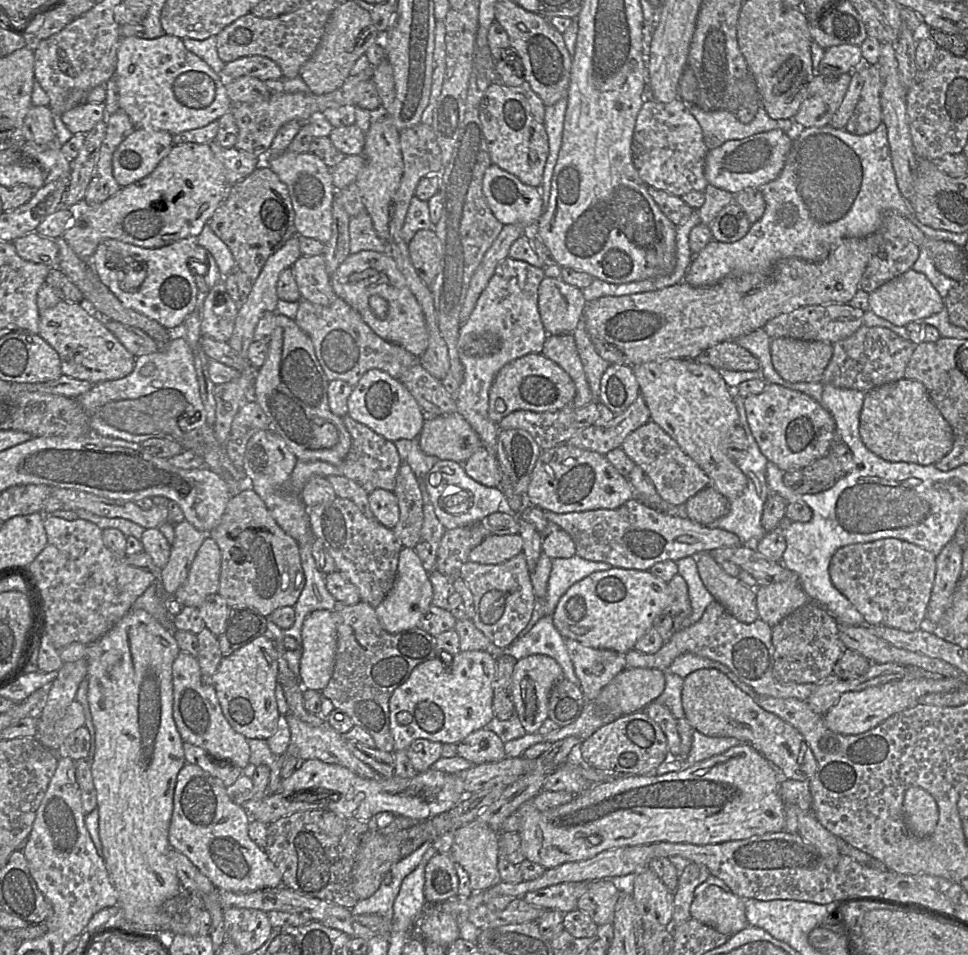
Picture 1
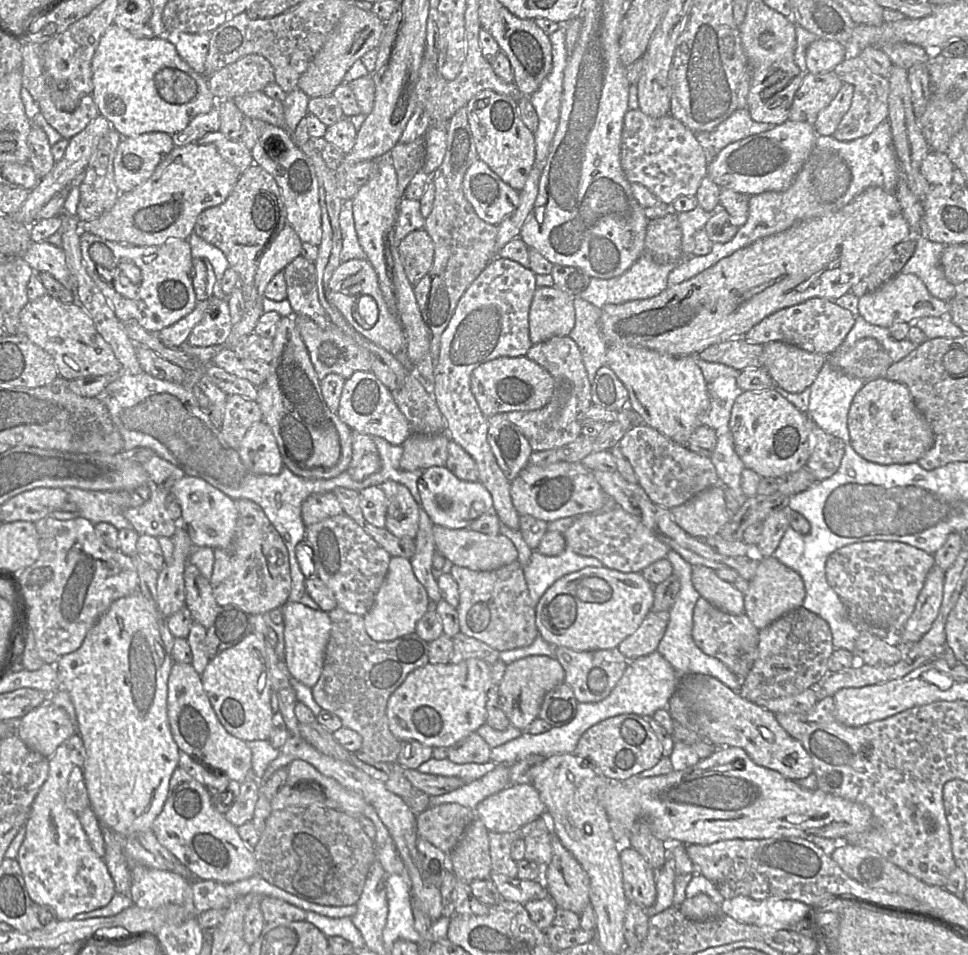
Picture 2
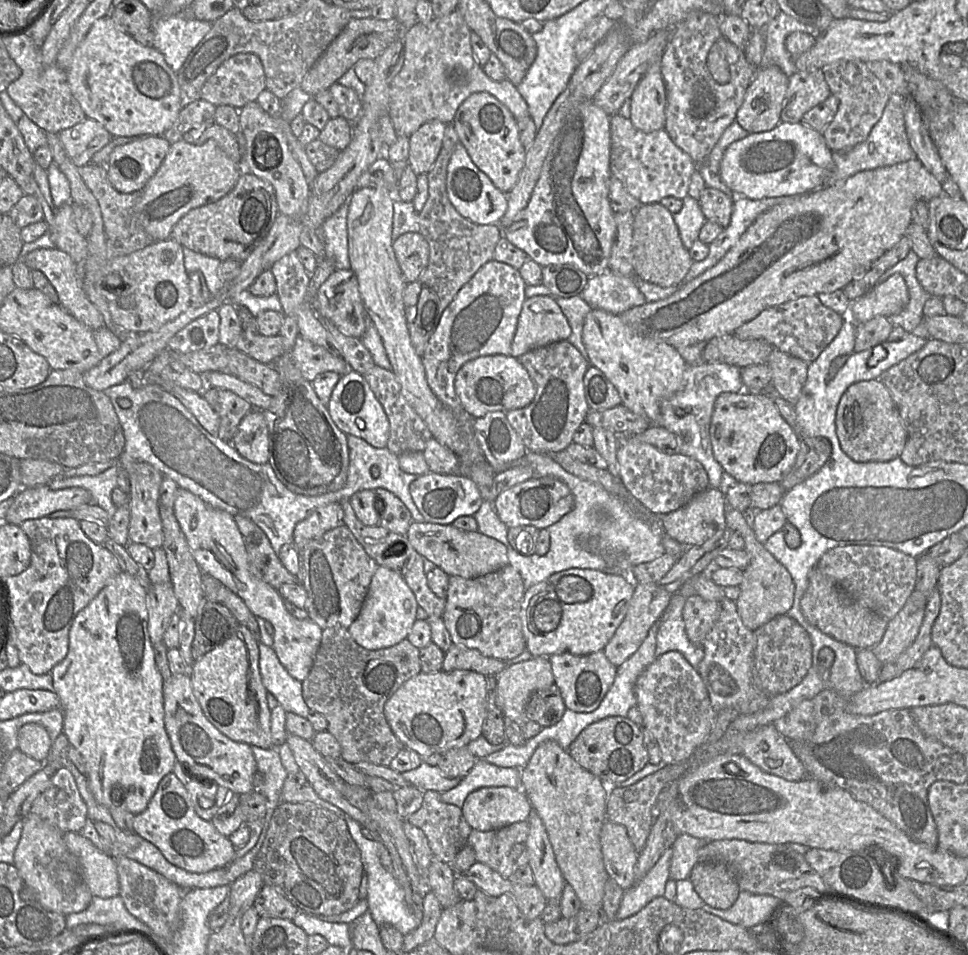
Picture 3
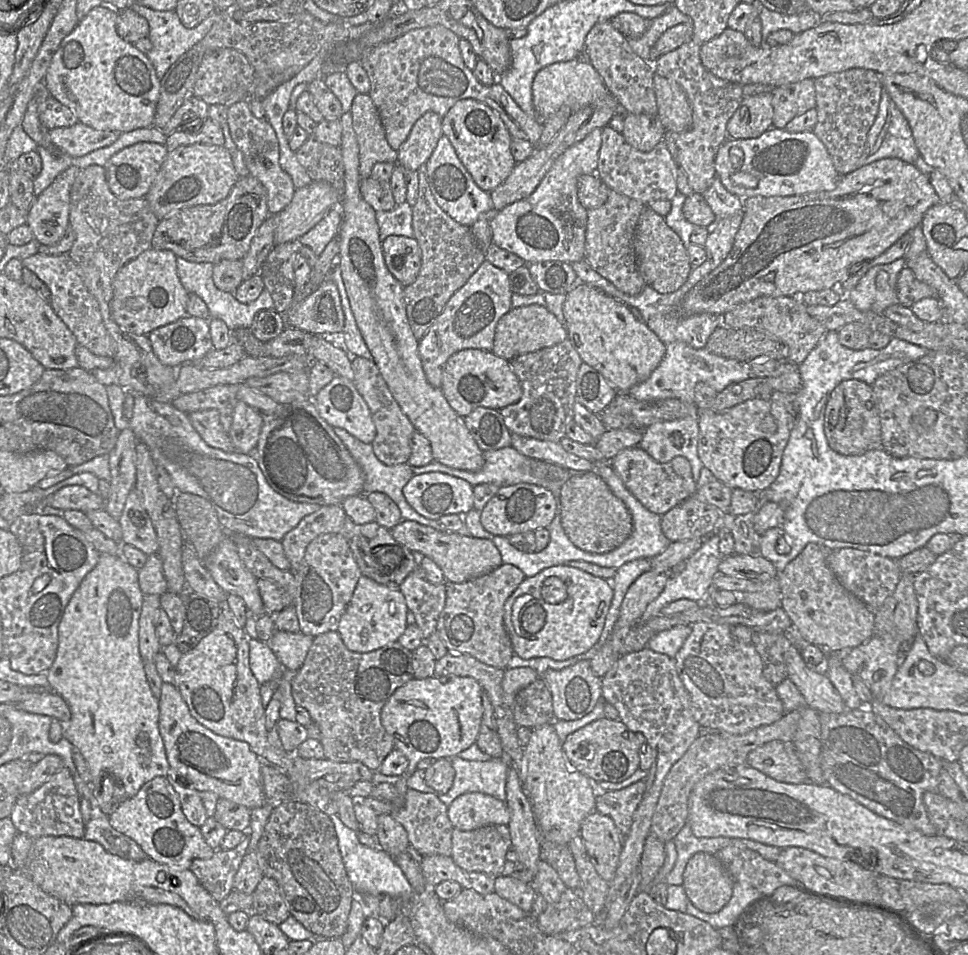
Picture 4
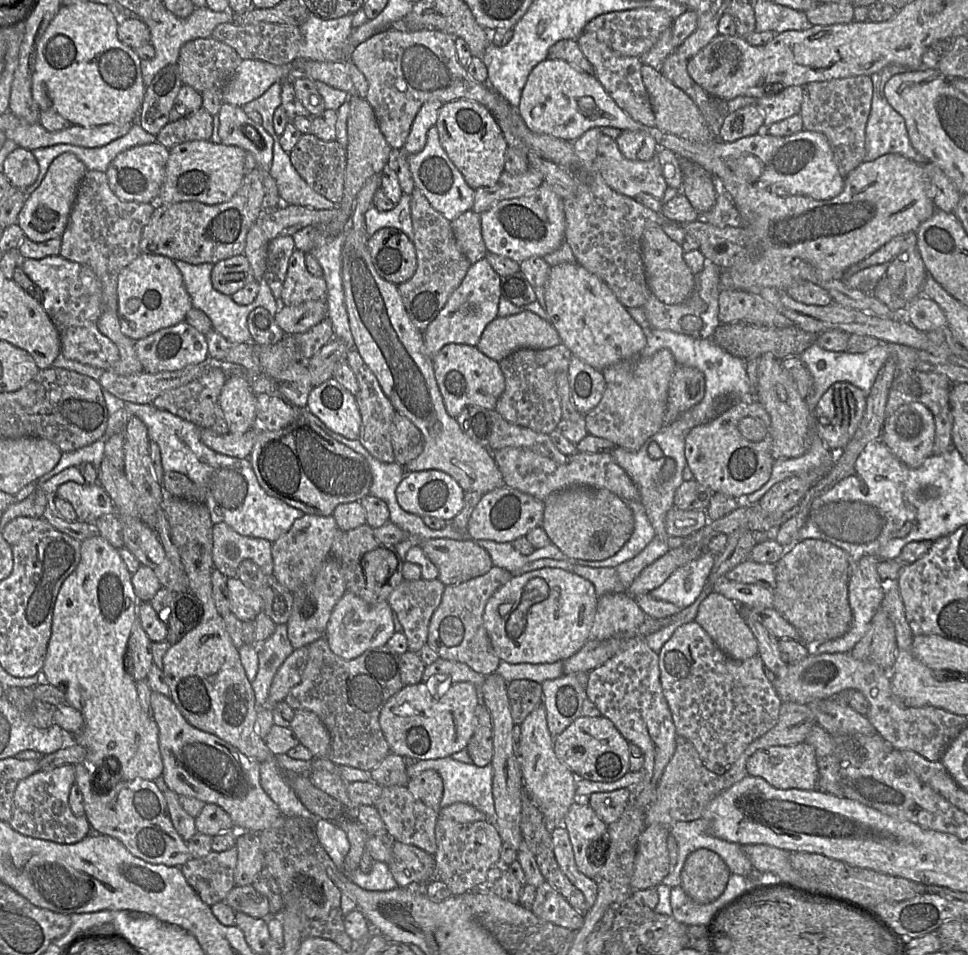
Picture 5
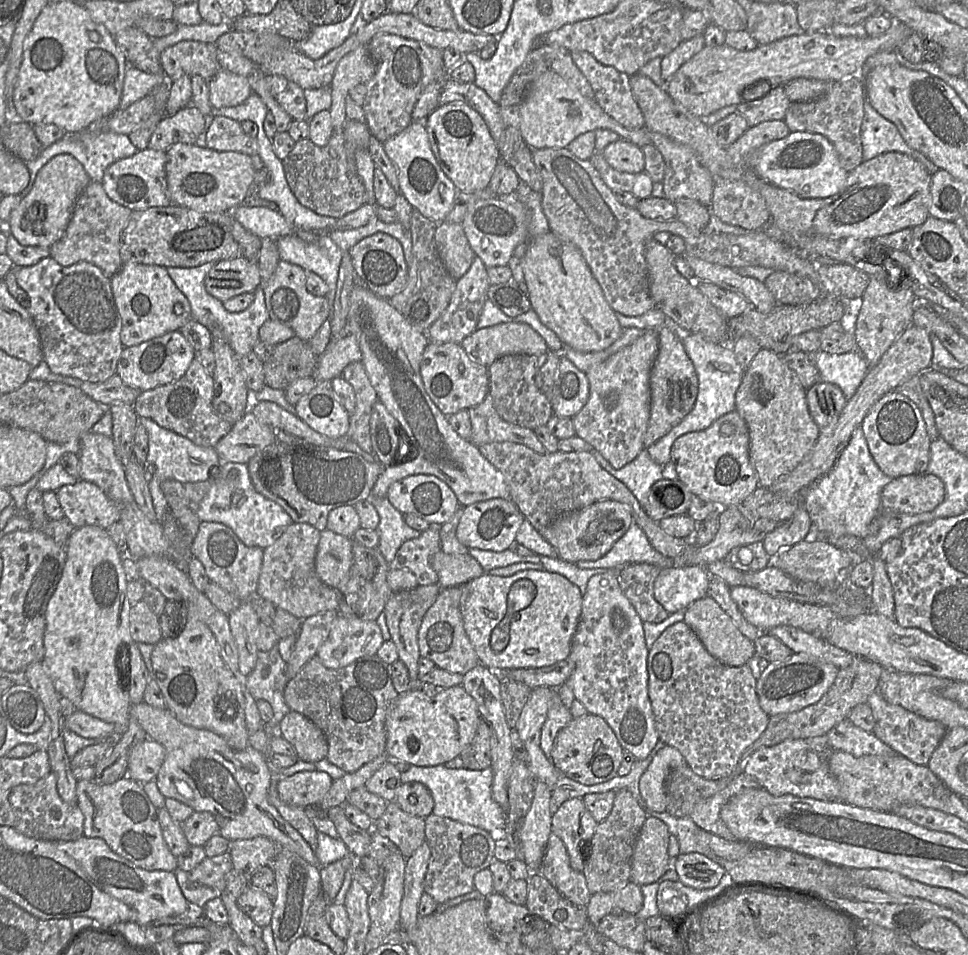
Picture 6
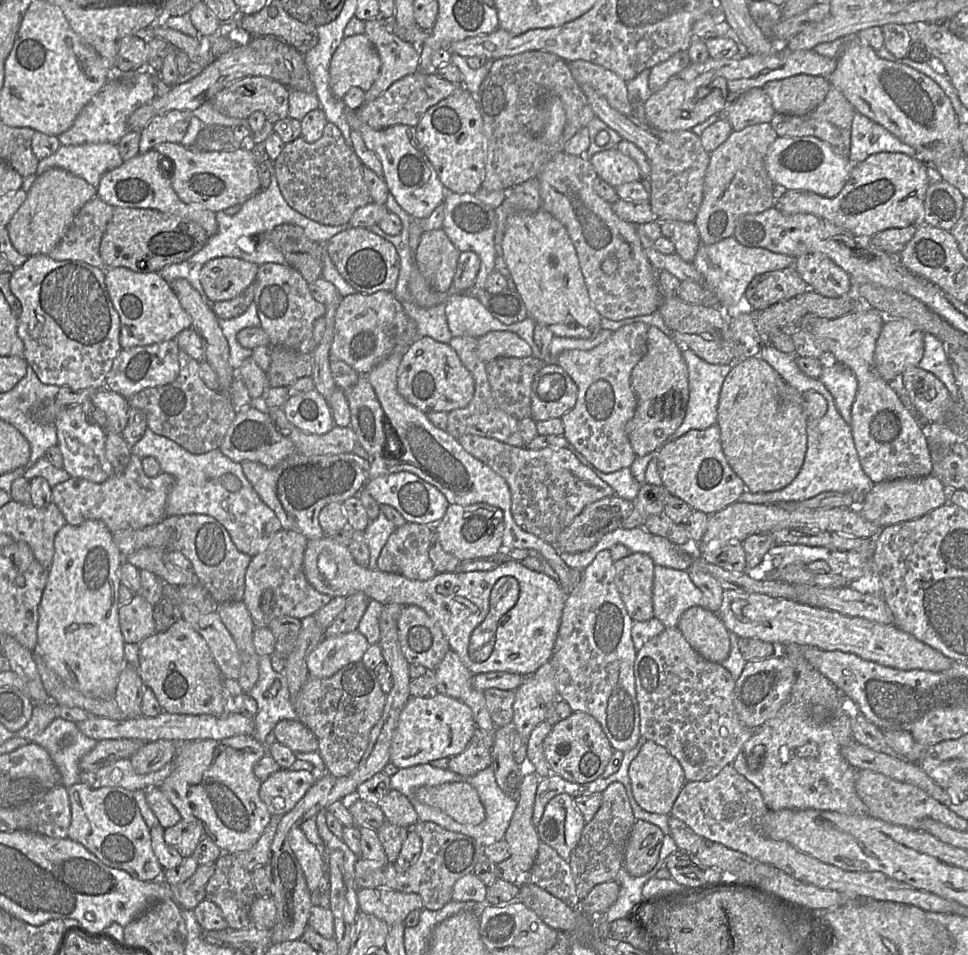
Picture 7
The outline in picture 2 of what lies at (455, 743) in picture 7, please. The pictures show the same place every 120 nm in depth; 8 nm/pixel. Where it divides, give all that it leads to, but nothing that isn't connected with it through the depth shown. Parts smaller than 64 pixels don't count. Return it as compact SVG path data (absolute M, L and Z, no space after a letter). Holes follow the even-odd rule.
M478 658L456 664L428 662L410 672L390 695L386 707L390 730L401 741L416 740L432 748L450 747L486 722L490 677L491 664Z

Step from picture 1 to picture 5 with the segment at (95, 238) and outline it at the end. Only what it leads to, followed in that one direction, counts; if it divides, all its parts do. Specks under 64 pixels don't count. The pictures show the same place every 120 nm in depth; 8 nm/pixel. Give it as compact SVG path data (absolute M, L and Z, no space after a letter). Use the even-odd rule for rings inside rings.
M196 140L177 144L169 150L163 184L156 203L197 201L215 205L228 201L241 186L246 174L246 151L240 147Z

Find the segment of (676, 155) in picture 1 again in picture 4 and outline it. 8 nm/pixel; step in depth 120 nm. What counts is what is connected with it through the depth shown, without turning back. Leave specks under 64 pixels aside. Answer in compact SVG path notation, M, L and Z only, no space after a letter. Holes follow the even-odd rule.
M606 126L602 128L596 174L608 186L624 196L636 199L646 206L654 200L671 201L678 193L676 174L679 165L661 141L651 151L643 152L628 144L621 132Z

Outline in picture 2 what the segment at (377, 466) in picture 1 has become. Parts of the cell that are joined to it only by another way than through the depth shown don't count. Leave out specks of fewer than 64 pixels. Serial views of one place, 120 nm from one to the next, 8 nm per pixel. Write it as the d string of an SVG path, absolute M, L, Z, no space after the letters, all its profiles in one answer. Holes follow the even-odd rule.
M352 431L352 458L347 468L349 475L356 481L362 481L381 467L381 458L372 436Z

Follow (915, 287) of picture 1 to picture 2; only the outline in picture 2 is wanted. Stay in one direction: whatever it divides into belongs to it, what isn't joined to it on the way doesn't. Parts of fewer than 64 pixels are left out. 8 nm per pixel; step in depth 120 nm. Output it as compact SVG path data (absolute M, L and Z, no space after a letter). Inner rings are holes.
M902 272L876 290L858 298L859 315L872 325L886 328L898 322L910 323L923 317L946 316L949 310L948 302L933 297L916 275Z

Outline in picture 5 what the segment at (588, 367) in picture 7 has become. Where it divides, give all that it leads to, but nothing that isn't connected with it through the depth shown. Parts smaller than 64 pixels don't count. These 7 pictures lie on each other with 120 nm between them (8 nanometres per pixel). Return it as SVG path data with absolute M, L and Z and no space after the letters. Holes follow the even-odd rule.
M660 349L641 361L621 382L607 383L598 405L584 417L588 434L610 440L616 447L638 451L664 426L668 387L676 366L672 353Z

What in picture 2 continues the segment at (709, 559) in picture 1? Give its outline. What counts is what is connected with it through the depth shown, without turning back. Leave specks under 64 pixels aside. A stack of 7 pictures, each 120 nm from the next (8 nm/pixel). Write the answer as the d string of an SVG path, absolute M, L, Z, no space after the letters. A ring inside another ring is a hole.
M702 565L692 566L692 584L700 597L713 606L733 615L744 614L744 594L733 583L716 575L716 571Z

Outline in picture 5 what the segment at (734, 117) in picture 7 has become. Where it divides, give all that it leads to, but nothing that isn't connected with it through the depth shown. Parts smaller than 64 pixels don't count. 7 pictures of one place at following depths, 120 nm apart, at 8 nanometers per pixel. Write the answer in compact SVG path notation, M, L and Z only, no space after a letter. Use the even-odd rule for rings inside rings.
M789 86L774 95L758 98L755 105L764 115L764 126L799 114L803 101L803 86Z

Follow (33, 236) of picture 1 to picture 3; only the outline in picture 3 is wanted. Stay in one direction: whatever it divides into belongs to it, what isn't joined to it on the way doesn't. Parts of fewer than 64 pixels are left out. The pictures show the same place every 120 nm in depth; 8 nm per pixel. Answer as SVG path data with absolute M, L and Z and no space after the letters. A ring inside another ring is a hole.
M56 247L41 248L27 253L21 260L30 270L38 270L46 276L58 295L59 305L70 315L92 331L104 326L102 315L85 294L81 281L81 269L68 253Z

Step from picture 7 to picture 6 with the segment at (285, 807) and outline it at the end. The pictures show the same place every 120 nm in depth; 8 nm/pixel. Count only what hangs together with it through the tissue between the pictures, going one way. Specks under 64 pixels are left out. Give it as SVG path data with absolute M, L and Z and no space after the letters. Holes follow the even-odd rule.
M300 771L288 777L278 777L275 786L279 798L288 805L316 807L327 794L333 778L326 772Z

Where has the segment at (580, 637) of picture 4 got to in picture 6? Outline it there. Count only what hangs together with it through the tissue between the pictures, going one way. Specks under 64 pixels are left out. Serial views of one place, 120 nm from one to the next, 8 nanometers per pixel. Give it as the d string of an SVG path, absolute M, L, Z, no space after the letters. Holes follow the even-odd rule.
M523 570L511 576L498 576L490 575L489 573L484 573L481 576L472 579L464 585L457 586L464 586L463 595L461 597L461 613L463 618L463 625L465 632L469 637L469 640L479 658L479 665L483 665L492 670L507 671L512 669L546 667L568 658L571 649L572 637L575 633L581 613L583 594L578 586L571 583L564 576L557 573L548 572L546 570Z

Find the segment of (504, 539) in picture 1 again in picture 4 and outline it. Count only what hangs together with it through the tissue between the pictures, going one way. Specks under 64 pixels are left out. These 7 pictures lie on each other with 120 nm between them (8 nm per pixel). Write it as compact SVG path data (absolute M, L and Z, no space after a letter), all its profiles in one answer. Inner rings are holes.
M410 520L400 522L390 532L399 544L430 558L443 572L446 583L463 583L488 574L503 564L498 548L489 539L439 531Z

